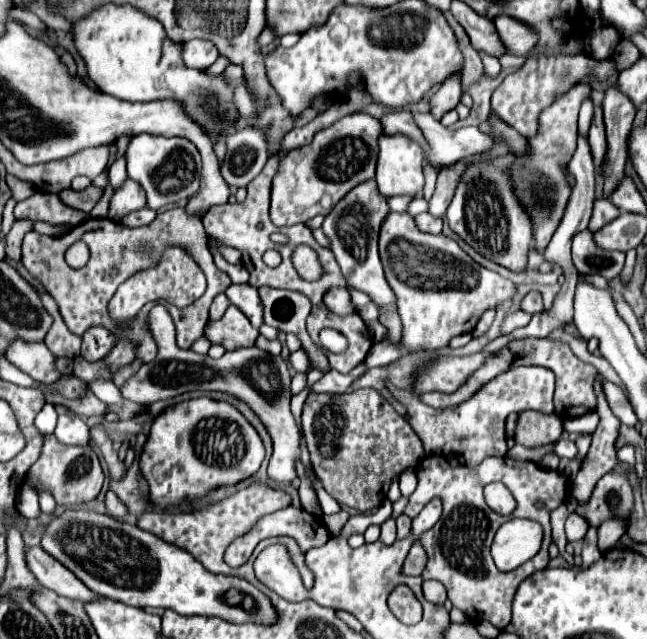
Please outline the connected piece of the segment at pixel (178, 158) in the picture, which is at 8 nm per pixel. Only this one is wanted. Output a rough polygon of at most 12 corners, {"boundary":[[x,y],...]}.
{"boundary":[[184,137],[130,139],[128,177],[150,209],[200,189],[202,159]]}

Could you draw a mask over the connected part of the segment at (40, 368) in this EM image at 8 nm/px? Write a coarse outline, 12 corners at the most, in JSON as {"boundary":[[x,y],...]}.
{"boundary":[[14,341],[6,359],[36,381],[56,381],[44,343]]}

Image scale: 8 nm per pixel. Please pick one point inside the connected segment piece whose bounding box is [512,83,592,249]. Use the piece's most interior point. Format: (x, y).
(539, 179)

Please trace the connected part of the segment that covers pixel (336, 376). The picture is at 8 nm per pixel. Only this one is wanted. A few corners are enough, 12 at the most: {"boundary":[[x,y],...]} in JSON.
{"boundary":[[356,367],[348,375],[328,371],[312,385],[316,393],[344,393],[364,371]]}

